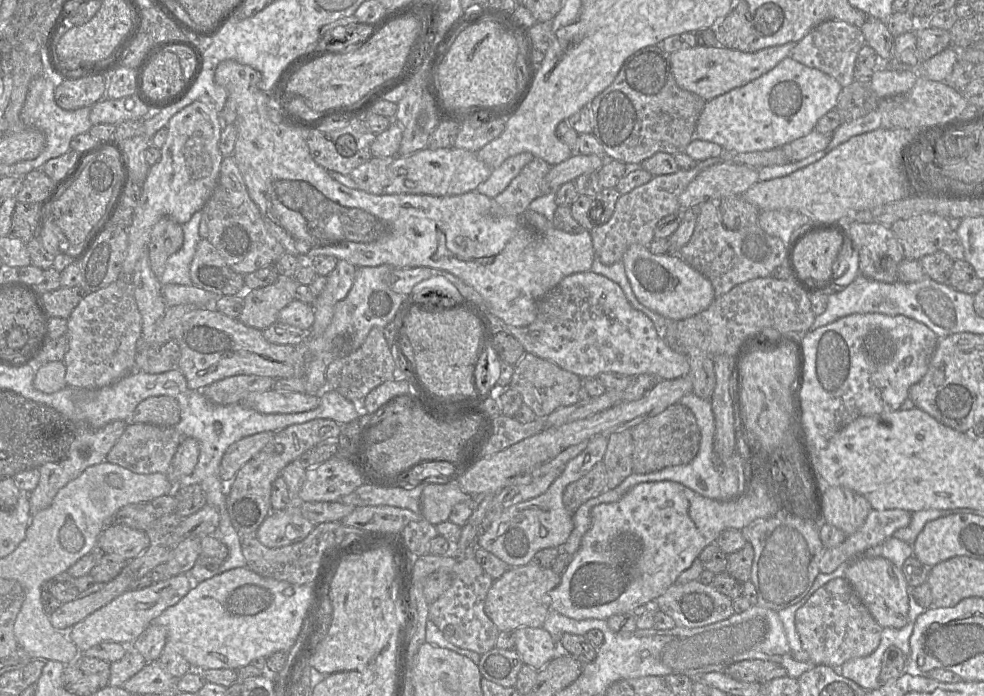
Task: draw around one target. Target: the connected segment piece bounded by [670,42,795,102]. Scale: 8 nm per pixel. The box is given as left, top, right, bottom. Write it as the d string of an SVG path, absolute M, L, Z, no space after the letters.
M789 42L757 52L742 52L718 45L715 47L696 45L670 54L671 71L681 89L694 93L707 102L732 89L744 86L772 70L780 61L790 56L794 46L794 42Z

